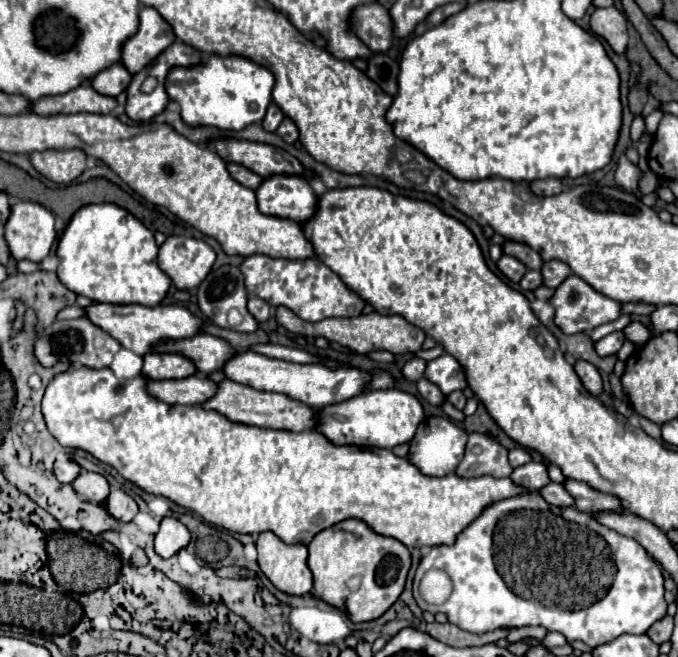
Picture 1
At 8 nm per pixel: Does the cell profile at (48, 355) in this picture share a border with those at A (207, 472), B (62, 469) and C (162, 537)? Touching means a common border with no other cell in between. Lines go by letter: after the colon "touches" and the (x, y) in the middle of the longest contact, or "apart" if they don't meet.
A: touches (92, 368)
B: apart
C: apart

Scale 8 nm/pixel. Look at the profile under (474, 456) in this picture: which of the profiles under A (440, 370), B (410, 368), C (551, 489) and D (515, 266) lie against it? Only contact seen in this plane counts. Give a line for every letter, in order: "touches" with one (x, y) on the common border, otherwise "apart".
A: apart
B: apart
C: apart
D: apart

